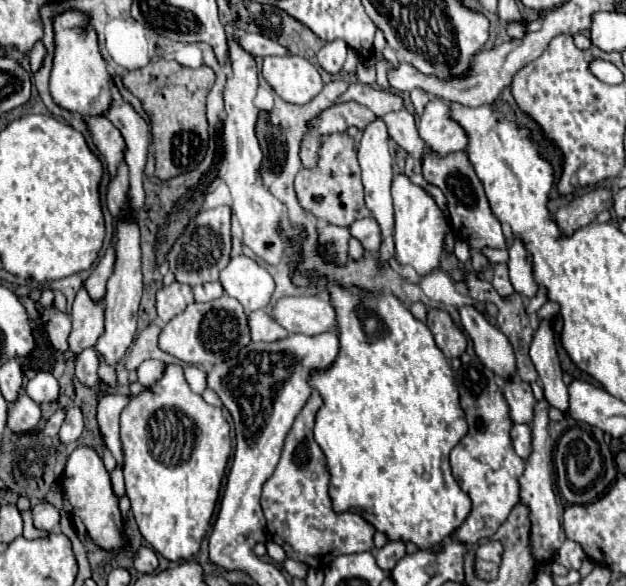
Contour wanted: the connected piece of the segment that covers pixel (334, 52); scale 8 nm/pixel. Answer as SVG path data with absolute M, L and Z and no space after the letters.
M342 39L330 41L326 45L322 45L322 49L318 51L318 63L322 65L324 71L328 73L338 73L342 69L342 63L346 59L346 43Z

